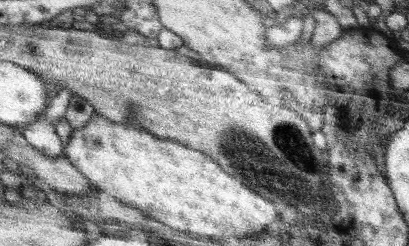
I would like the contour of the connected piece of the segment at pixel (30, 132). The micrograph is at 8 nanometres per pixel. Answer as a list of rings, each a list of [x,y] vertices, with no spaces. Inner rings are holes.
[[[35,120],[22,127],[23,137],[36,150],[48,157],[58,157],[63,154],[62,142],[55,131],[55,126],[46,120]]]

